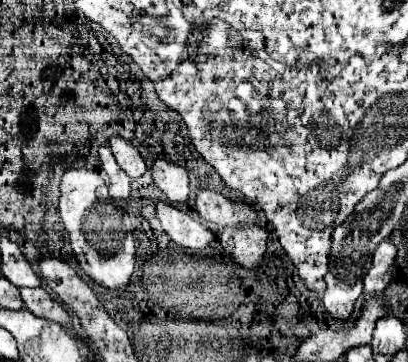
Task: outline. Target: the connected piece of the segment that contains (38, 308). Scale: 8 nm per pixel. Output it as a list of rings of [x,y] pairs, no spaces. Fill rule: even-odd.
[[[19,287],[21,291],[21,297],[23,297],[23,303],[25,303],[25,309],[29,309],[33,315],[41,317],[41,319],[47,319],[51,323],[59,323],[59,325],[69,325],[69,313],[63,309],[63,305],[53,299],[45,287]]]

